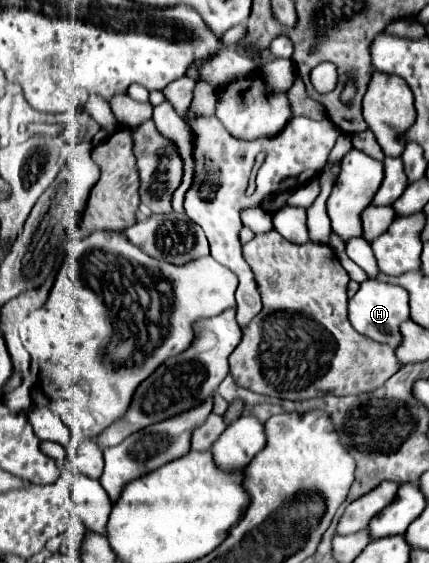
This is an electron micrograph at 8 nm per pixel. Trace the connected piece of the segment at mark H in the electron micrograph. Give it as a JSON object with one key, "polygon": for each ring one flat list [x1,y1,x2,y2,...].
{"polygon":[[364,280,360,284,360,290,348,302,348,318,350,318,350,324,354,326,354,330,374,338,376,342,388,344,392,348,396,348,396,344,400,340,398,326,404,320,410,318,408,314,410,312,408,312,408,294,406,294,406,290,400,288,400,286,382,284,382,282,376,282,376,280]]}

